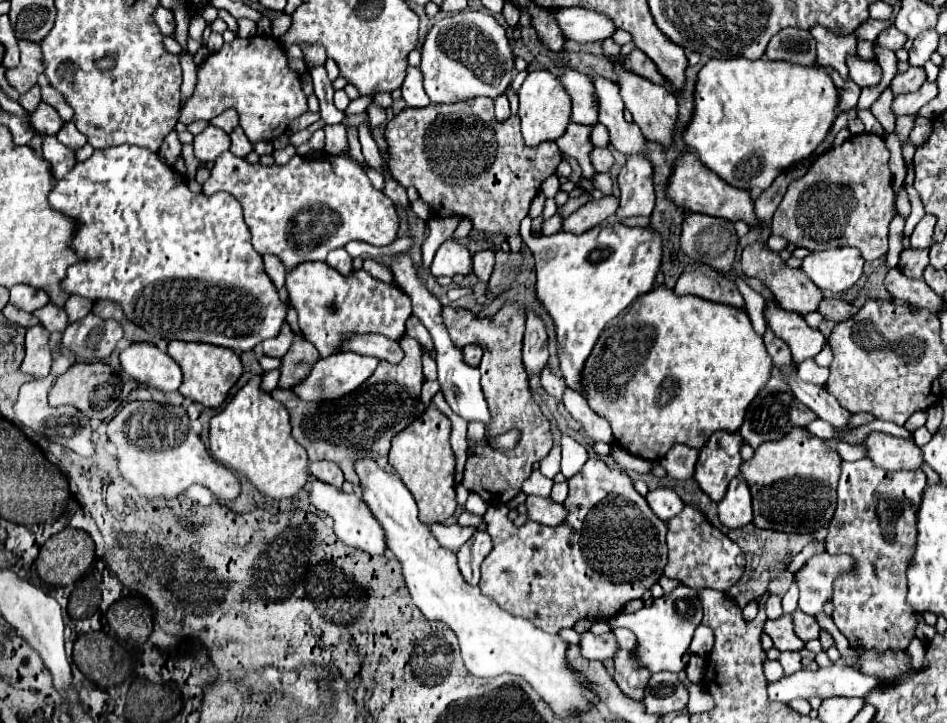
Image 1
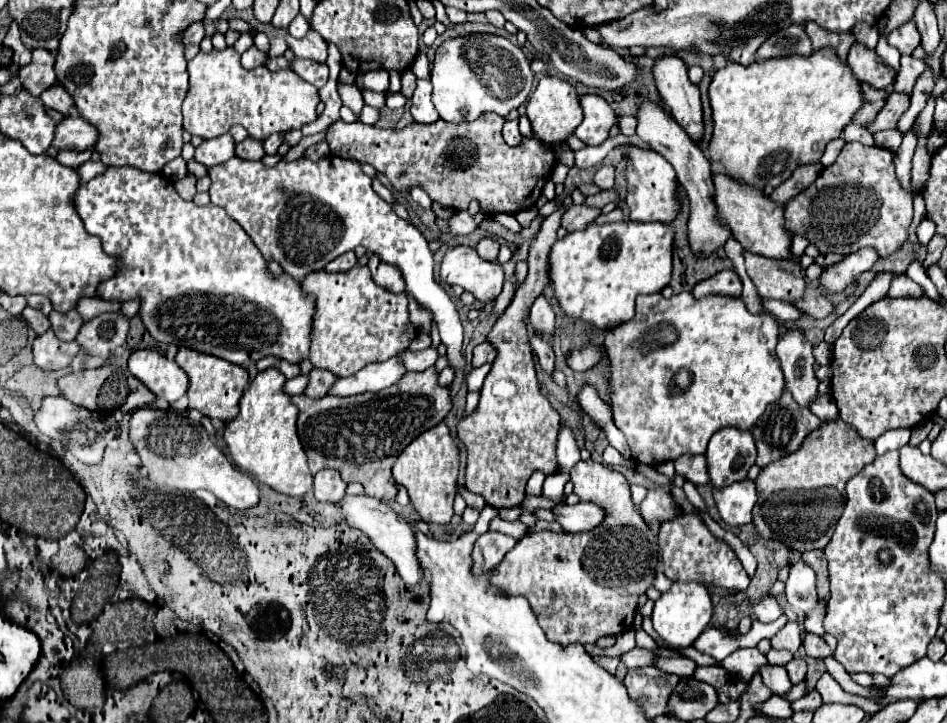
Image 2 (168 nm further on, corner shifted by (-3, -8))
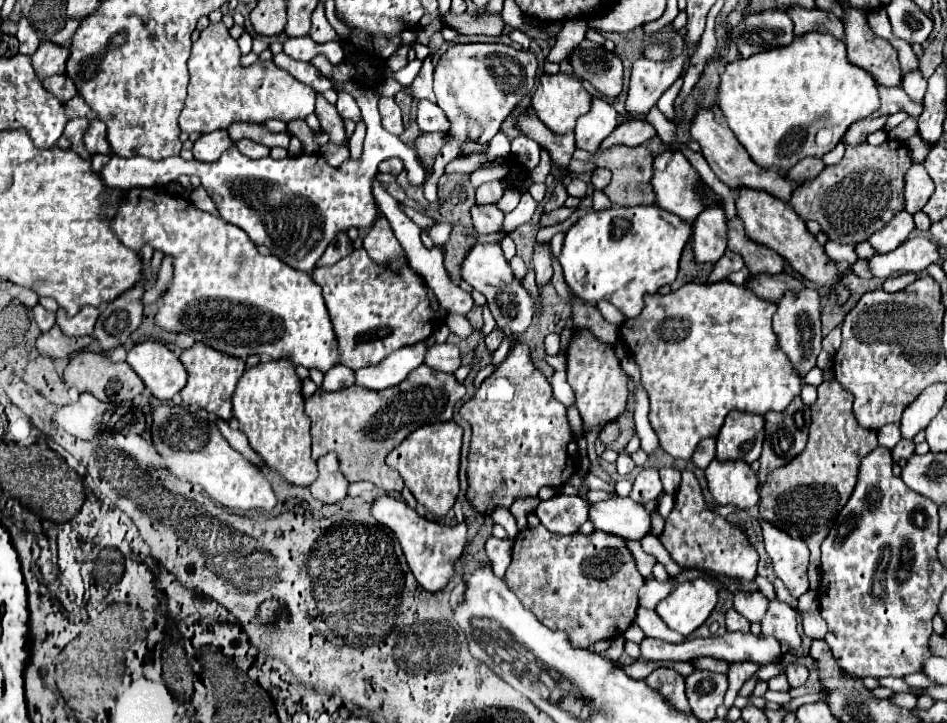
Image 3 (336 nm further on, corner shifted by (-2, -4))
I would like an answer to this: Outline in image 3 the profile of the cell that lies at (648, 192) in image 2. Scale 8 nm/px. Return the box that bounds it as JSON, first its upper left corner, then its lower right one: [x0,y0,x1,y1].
[653,152,723,222]

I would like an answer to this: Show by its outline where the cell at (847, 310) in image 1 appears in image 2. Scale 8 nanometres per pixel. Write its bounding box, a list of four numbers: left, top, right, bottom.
[796,286,834,320]

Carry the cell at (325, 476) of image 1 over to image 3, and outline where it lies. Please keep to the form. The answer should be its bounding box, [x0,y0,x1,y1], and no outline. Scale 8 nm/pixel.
[309,452,349,504]

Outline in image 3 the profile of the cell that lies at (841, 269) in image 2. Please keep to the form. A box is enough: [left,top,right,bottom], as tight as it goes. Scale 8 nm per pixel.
[869,210,915,254]

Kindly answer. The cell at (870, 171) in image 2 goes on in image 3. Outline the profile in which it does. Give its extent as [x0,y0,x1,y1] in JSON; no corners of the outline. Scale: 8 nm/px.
[791,140,911,244]

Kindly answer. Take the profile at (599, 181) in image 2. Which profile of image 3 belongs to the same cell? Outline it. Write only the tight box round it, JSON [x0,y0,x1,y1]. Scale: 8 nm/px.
[591,168,611,190]

